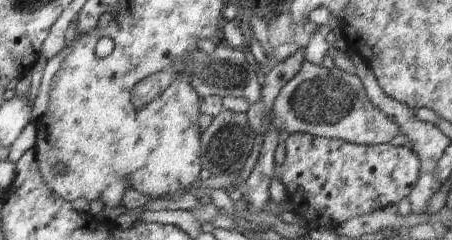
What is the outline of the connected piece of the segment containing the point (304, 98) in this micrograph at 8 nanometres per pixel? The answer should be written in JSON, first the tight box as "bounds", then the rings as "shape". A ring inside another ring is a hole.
{"bounds":[273,62,400,145],"shape":[[[302,62],[301,70],[283,87],[274,100],[273,118],[280,132],[309,133],[316,137],[341,139],[356,145],[391,143],[400,126],[375,108],[362,80],[340,68]]]}

